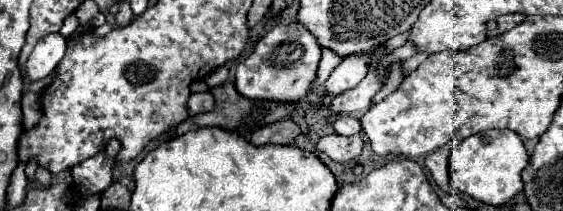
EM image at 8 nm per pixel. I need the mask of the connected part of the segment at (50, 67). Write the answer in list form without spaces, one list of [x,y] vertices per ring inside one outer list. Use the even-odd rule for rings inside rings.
[[[49,34],[41,38],[25,64],[25,76],[31,82],[43,80],[45,76],[49,76],[55,70],[55,66],[59,64],[59,60],[63,58],[65,44],[67,40],[61,34]]]

